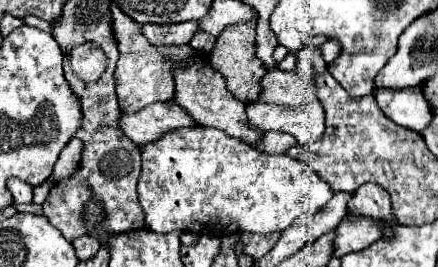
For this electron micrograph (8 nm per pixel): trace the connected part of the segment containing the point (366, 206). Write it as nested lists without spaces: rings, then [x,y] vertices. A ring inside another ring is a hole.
[[[366,183],[358,187],[346,205],[346,217],[370,217],[380,223],[382,237],[394,237],[398,221],[390,209],[390,197],[380,185]]]

